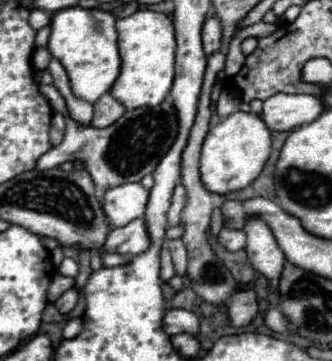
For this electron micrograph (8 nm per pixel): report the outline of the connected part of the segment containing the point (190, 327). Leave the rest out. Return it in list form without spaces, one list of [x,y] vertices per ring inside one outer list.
[[[169,310],[163,318],[163,330],[173,336],[173,334],[191,334],[191,336],[199,336],[199,318],[189,312],[189,310]]]

